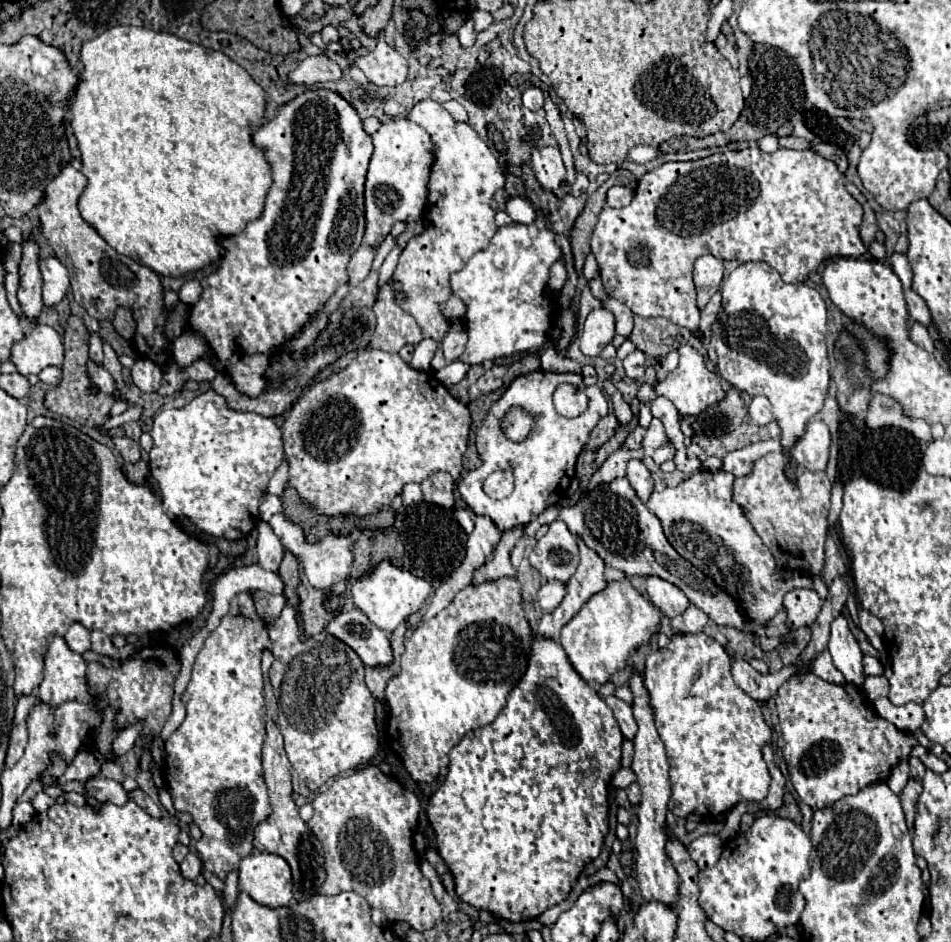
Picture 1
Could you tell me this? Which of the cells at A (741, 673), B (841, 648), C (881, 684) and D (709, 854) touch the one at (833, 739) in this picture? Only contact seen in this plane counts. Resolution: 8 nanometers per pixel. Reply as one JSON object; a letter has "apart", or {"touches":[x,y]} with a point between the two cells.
{"A":{"touches":[783,683]},"B":{"touches":[853,683]},"C":{"touches":[867,694]},"D":"apart"}

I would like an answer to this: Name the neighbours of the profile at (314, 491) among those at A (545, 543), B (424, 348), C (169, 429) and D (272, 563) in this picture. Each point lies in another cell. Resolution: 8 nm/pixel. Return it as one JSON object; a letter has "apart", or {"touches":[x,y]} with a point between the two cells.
{"A":"apart","B":{"touches":[420,369]},"C":{"touches":[282,443]},"D":"apart"}

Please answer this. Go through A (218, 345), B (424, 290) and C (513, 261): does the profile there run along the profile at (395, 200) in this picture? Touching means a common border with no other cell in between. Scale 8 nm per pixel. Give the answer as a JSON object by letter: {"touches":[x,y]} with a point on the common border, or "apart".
{"A":{"touches":[363,189]},"B":{"touches":[431,164]},"C":"apart"}

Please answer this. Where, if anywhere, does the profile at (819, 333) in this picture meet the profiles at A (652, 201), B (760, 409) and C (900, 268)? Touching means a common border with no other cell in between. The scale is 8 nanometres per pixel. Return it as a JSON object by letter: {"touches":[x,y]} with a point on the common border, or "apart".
{"A":{"touches":[773,269]},"B":{"touches":[767,399]},"C":"apart"}

